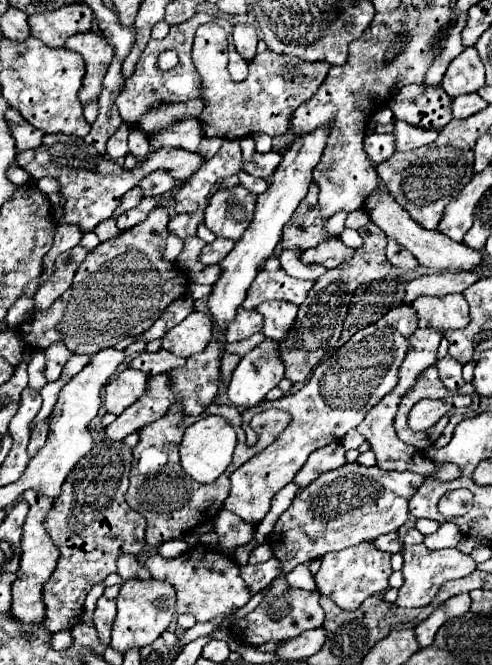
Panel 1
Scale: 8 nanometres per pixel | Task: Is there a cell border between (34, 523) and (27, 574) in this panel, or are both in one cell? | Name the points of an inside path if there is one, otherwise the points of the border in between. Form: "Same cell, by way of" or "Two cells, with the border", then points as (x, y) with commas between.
Same cell, by way of (37, 549)

